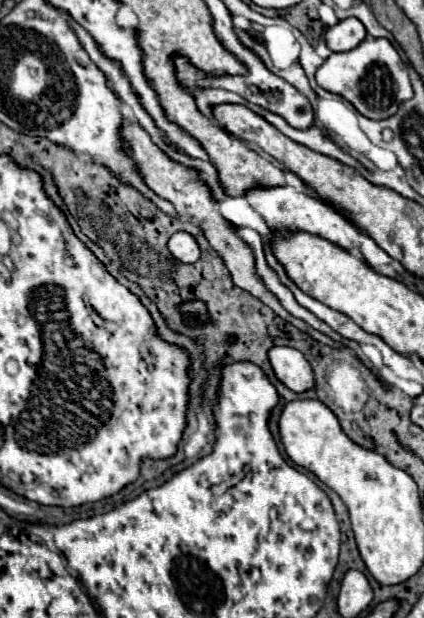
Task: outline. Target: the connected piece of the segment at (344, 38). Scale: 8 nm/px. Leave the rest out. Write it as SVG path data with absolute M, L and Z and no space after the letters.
M345 18L325 30L325 42L333 52L347 52L359 46L367 36L365 26L357 18Z

